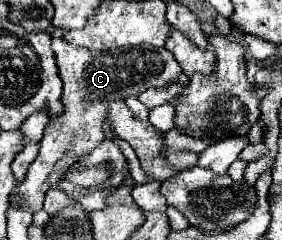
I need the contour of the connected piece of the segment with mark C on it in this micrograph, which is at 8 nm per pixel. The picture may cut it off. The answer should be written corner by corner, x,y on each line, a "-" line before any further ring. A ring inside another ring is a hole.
55,27
51,31
51,45
57,59
59,75
63,81
63,105
65,111
53,127
45,129
45,135
39,143
39,155
29,165
25,181
19,187
19,193
25,199
31,199
31,209
37,211
43,207
43,195
49,187
57,185
61,171
77,159
77,155
87,155
95,147
103,143
101,125
107,115
107,103
113,99
121,99
133,93
143,93
147,89
165,89
169,85
189,85
189,77
181,69
181,65
173,59
173,53
165,47
153,45
127,45
109,51
91,51
85,47
77,47
63,39
65,29

